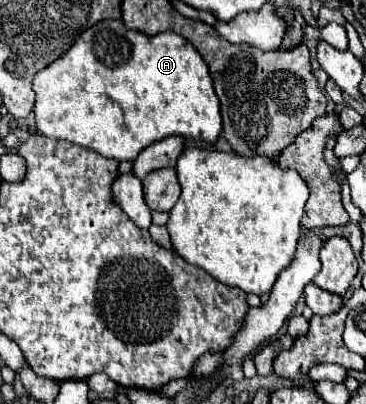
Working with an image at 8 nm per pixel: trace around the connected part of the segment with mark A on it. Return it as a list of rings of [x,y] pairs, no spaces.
[[[102,20],[70,46],[56,62],[40,70],[32,80],[36,92],[36,128],[52,138],[66,138],[78,146],[90,148],[104,158],[136,160],[150,144],[180,134],[184,138],[216,140],[222,130],[220,100],[214,92],[212,78],[200,52],[180,34],[166,30],[162,34],[142,34],[124,28],[122,20]]]

